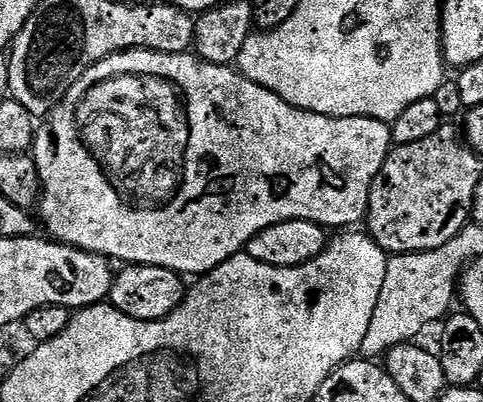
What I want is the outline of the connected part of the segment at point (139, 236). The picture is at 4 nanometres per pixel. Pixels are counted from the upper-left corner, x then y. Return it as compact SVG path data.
M192 54L181 55L171 62L173 64L170 75L156 74L156 82L160 86L160 98L154 98L154 114L160 120L160 126L164 130L168 130L169 80L174 84L174 126L176 126L176 88L178 88L178 122L180 122L180 103L184 105L186 102L188 103L186 120L194 122L196 128L198 128L198 124L200 124L200 128L204 128L204 138L188 140L188 144L184 144L184 148L188 148L188 152L178 151L176 153L176 156L184 156L184 160L188 160L188 172L184 172L184 180L188 180L188 176L196 176L196 180L188 180L188 184L184 184L184 192L180 192L180 200L172 200L172 208L164 208L164 212L136 212L136 208L124 208L124 204L120 204L120 200L116 200L116 197L112 196L112 192L108 192L108 184L104 184L104 180L101 180L102 176L97 175L99 169L94 164L52 164L52 168L39 168L42 188L46 193L42 200L44 220L48 223L47 235L51 239L61 244L73 245L87 252L97 252L99 256L109 257L113 261L125 260L123 263L128 266L169 268L181 274L189 274L188 272L212 274L223 269L233 256L241 255L247 249L249 242L259 232L264 232L267 228L295 220L305 220L310 224L322 224L329 230L335 230L335 228L347 226L348 216L360 216L367 208L369 211L370 201L374 196L374 185L378 178L378 170L382 170L394 144L391 127L385 121L370 120L363 116L327 116L317 112L308 112L304 108L286 102L281 96L271 92L269 88L264 88L261 84L255 84L253 80L248 80L235 67L205 62Z

